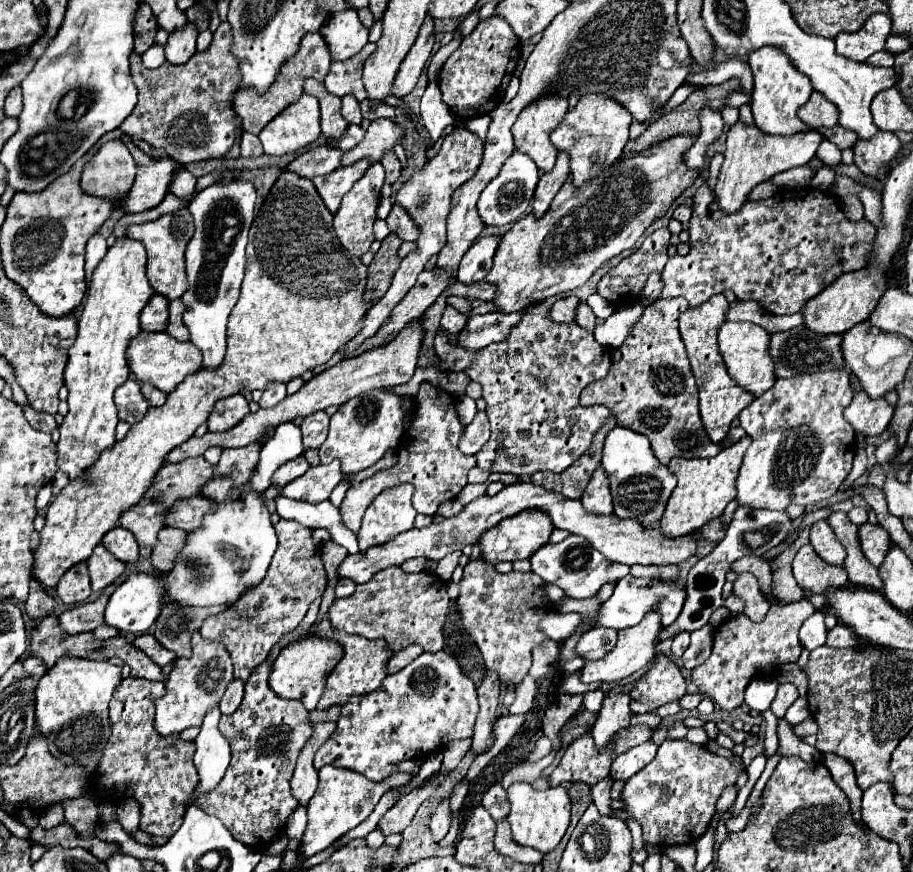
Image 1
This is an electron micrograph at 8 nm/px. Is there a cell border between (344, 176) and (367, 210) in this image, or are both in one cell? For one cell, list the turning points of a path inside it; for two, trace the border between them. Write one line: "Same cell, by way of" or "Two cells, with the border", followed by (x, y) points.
Two cells, with the border (334, 214), (339, 210), (345, 193), (363, 177), (372, 164)

